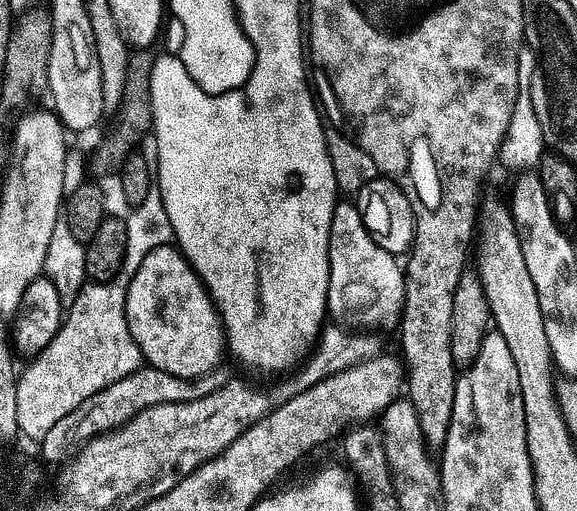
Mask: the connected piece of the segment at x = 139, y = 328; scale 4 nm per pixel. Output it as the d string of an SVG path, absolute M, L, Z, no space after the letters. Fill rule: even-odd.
M177 247L154 248L143 257L144 268L136 272L132 285L126 288L128 298L128 325L132 341L140 347L140 355L151 367L180 376L184 380L199 381L200 376L208 376L226 356L224 322L216 308L204 281L193 268L187 257Z

